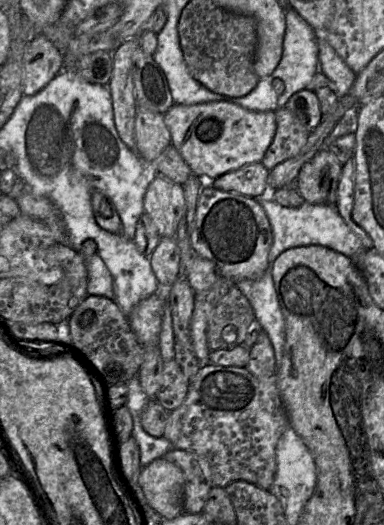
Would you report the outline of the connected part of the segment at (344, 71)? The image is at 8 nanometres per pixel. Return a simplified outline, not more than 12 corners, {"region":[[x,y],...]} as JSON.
{"region":[[317,33],[319,70],[334,84],[338,98],[356,74]]}

